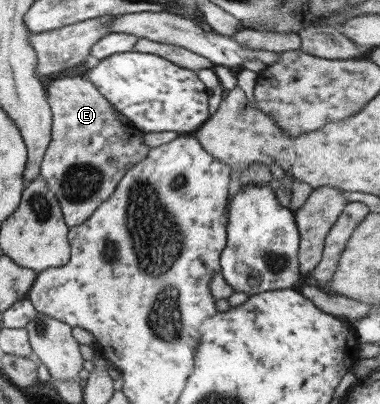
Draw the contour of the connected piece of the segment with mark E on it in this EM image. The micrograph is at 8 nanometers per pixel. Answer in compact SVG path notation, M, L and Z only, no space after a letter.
M55 79L47 85L45 95L51 111L50 142L40 163L39 176L57 199L65 225L69 228L81 225L101 202L113 194L123 174L146 156L149 147L143 143L142 131L121 124L116 119L114 107L87 79Z

